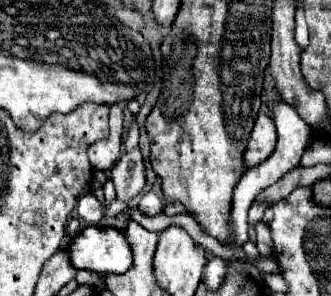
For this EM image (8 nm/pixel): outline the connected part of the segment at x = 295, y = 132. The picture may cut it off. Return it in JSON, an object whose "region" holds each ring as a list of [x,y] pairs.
{"region":[[[278,103],[274,107],[274,123],[276,123],[276,129],[278,129],[278,143],[276,143],[276,149],[274,153],[260,165],[248,169],[238,185],[234,187],[234,195],[232,195],[232,233],[234,233],[234,247],[240,249],[246,241],[248,241],[248,209],[250,205],[254,203],[254,199],[270,185],[274,185],[284,173],[288,173],[290,169],[294,169],[298,163],[300,163],[300,157],[304,153],[304,149],[308,147],[308,137],[310,137],[310,127],[300,119],[300,115],[296,113],[296,109],[292,109],[288,103]]]}

